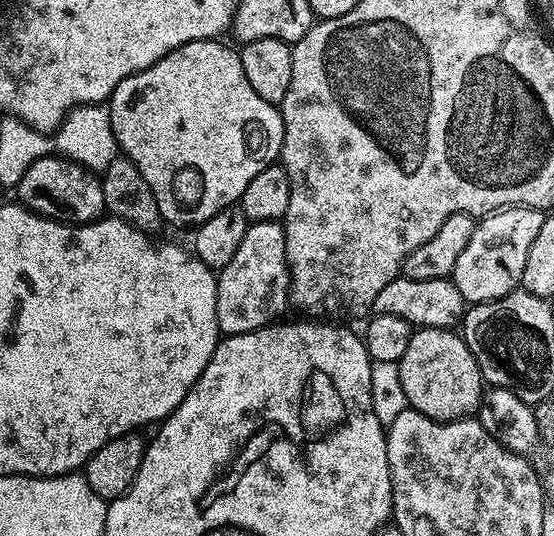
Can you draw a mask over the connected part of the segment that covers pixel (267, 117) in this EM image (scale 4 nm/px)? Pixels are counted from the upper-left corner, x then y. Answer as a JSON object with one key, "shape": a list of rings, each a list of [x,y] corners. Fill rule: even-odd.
{"shape":[[[204,40],[202,42],[186,42],[184,46],[177,47],[173,52],[169,52],[161,60],[157,60],[149,68],[121,80],[117,88],[110,96],[109,109],[111,112],[111,123],[113,124],[113,136],[117,140],[122,157],[128,158],[145,176],[145,184],[153,191],[153,196],[157,196],[157,208],[161,212],[164,223],[176,222],[179,226],[198,227],[200,222],[209,220],[217,212],[221,212],[226,206],[234,206],[238,203],[240,196],[249,188],[249,180],[257,176],[267,166],[272,165],[280,157],[283,149],[283,115],[280,107],[274,102],[261,100],[257,96],[253,84],[245,76],[245,68],[241,68],[239,50],[229,47],[223,40]]]}

